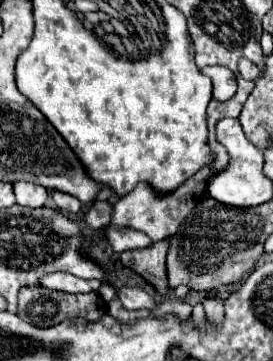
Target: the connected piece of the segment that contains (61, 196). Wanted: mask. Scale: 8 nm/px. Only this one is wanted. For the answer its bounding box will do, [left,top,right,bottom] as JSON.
[52,191,82,213]

